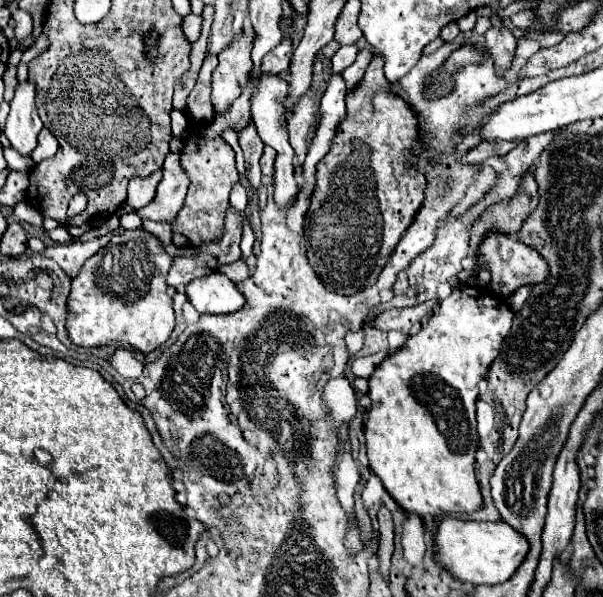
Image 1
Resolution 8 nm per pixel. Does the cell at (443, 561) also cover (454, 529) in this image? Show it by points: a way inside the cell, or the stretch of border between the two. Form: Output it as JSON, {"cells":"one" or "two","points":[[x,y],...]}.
{"cells":"one","points":[[447,545]]}

